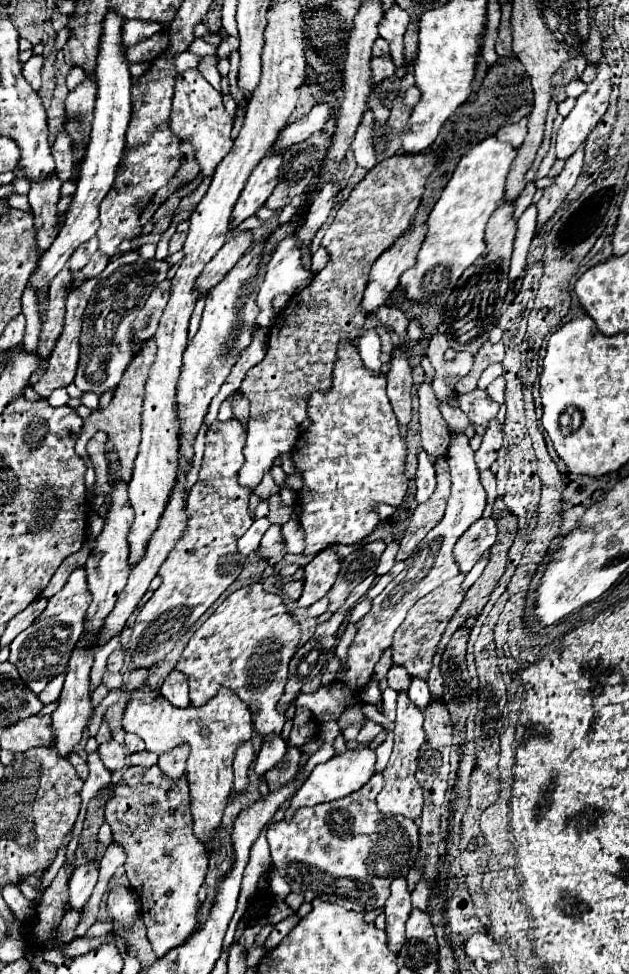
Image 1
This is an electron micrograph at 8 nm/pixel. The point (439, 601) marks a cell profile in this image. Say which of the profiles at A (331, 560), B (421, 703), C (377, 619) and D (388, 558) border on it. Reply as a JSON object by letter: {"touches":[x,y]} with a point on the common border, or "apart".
{"A":"apart","B":{"touches":[420,679]},"C":{"touches":[416,602]},"D":"apart"}

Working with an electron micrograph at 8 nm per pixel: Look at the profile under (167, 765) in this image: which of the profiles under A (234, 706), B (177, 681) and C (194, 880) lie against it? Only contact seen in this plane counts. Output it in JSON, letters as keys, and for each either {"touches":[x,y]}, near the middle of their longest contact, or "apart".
{"A":{"touches":[187,754]},"B":"apart","C":{"touches":[166,774]}}

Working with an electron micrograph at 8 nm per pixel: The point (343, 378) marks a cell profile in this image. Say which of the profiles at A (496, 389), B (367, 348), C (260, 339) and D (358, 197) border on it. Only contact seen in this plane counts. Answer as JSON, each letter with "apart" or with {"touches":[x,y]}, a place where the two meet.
{"A":"apart","B":{"touches":[365,363]},"C":"apart","D":{"touches":[332,375]}}

